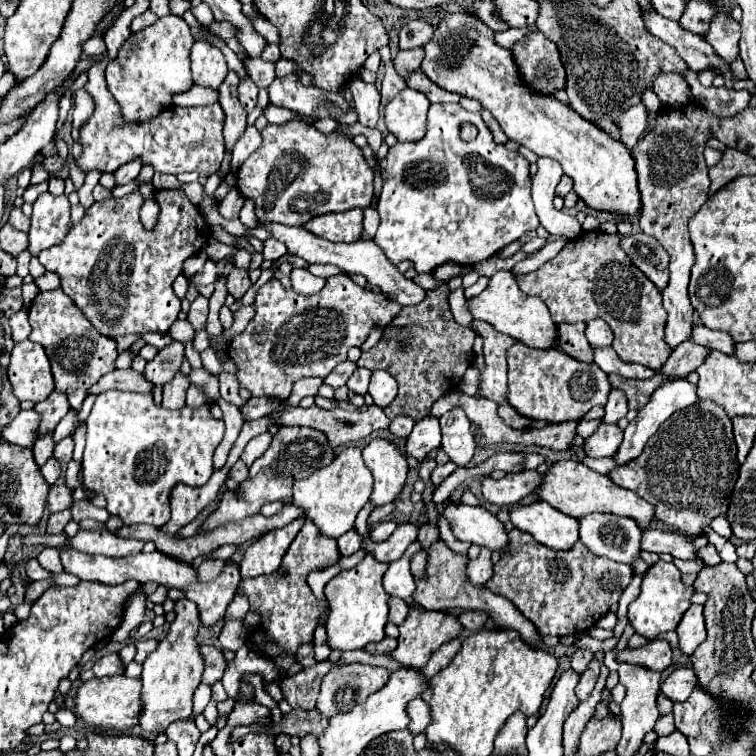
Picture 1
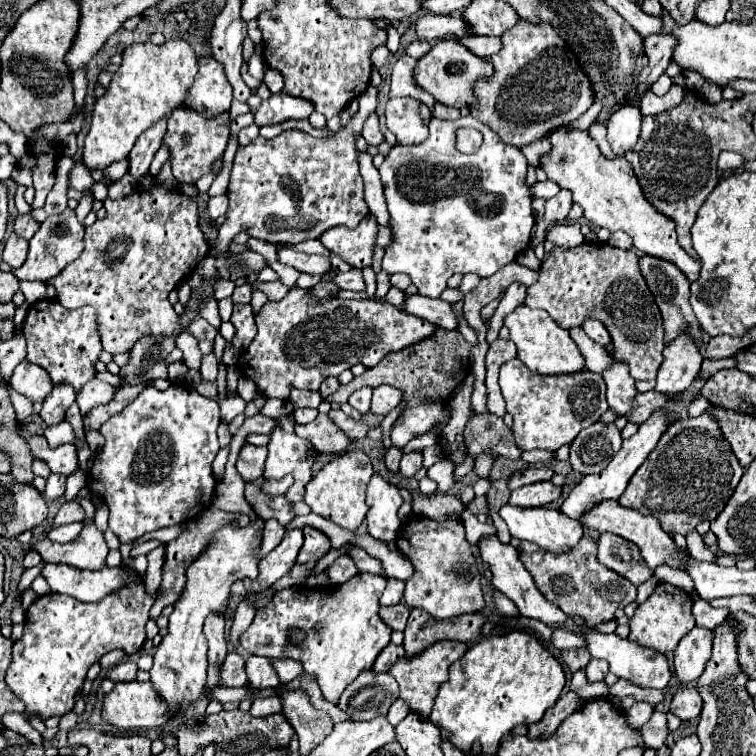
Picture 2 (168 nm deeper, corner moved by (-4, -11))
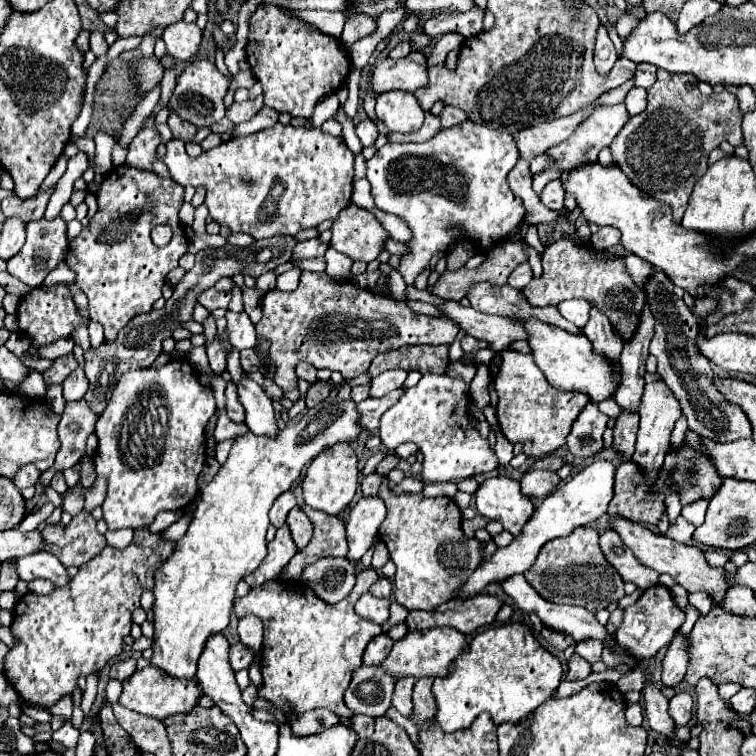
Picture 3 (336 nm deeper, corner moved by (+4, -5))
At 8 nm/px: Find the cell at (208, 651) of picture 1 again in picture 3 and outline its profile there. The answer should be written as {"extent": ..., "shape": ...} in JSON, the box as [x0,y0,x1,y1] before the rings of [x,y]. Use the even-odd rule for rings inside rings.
{"extent":[230,643,252,671],"shape":[[[236,643],[230,647],[230,665],[234,671],[240,669],[248,669],[252,665],[252,653],[248,649],[244,649],[242,643]]]}

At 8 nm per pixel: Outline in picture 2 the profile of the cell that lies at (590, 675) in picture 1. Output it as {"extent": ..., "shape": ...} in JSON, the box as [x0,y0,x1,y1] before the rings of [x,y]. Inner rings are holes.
{"extent":[586,659,608,683],"shape":[[[590,659],[590,663],[586,665],[586,675],[590,683],[604,681],[606,673],[608,673],[608,663],[604,659]]]}

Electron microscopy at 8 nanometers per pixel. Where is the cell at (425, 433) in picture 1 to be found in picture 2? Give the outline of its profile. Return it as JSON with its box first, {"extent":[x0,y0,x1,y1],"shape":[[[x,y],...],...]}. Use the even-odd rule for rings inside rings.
{"extent":[400,451,422,477],"shape":[[[412,451],[412,453],[406,453],[400,461],[400,473],[404,477],[414,477],[414,473],[422,467],[422,453],[420,451]]]}

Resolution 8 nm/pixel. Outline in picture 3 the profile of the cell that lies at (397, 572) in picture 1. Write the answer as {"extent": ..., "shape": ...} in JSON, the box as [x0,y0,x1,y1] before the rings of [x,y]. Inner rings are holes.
{"extent":[370,577,392,597],"shape":[[[380,577],[380,579],[370,587],[370,593],[376,595],[376,597],[390,597],[390,593],[392,593],[392,583],[390,583],[386,577]]]}

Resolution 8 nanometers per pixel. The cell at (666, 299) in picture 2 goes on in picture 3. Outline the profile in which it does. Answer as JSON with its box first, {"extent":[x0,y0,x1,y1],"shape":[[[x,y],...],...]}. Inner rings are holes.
{"extent":[644,269,752,441],"shape":[[[654,269],[654,277],[648,277],[644,283],[644,291],[648,297],[648,307],[652,309],[652,315],[656,319],[654,337],[650,343],[650,353],[658,359],[658,375],[666,381],[666,385],[672,389],[676,399],[682,405],[682,413],[688,417],[688,427],[694,433],[700,433],[700,437],[706,437],[710,441],[738,441],[752,435],[750,421],[746,413],[732,405],[730,401],[724,401],[724,395],[714,387],[712,383],[712,367],[710,361],[696,349],[696,337],[698,337],[698,323],[692,317],[686,303],[674,293],[674,285],[670,277]]]}

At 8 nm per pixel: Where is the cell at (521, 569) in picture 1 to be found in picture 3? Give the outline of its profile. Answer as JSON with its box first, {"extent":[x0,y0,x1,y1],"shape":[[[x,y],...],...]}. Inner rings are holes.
{"extent":[524,527,624,613],"shape":[[[578,527],[570,535],[548,541],[538,557],[536,563],[524,573],[526,581],[548,601],[552,603],[566,603],[566,605],[580,605],[590,613],[598,613],[606,609],[610,603],[618,603],[624,597],[624,581],[610,567],[598,547],[598,531],[592,527]]]}

